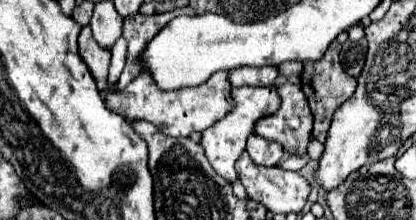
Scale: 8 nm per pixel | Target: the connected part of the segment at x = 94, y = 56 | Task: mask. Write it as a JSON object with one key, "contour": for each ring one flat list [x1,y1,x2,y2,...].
{"contour":[[83,27,81,35,79,35,79,55,87,63,91,75,95,77,97,87,101,91,105,91,107,89,107,69,109,69,111,53,95,43,89,27]]}

